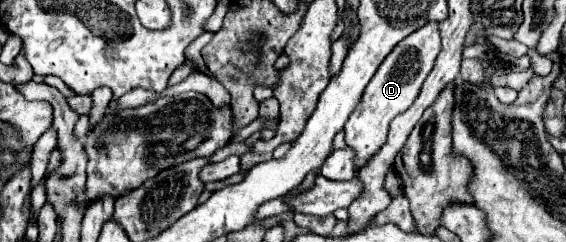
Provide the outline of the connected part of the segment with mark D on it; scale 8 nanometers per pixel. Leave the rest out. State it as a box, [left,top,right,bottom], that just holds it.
[344,22,440,170]

